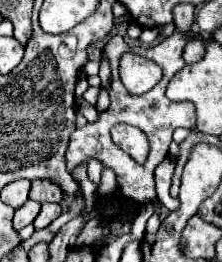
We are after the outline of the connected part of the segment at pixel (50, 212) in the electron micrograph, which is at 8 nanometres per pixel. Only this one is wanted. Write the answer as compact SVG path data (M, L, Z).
M55 203L41 205L41 213L39 213L37 219L33 221L33 227L35 227L35 229L43 229L43 227L47 227L51 221L55 221L59 215L61 215L61 207L59 207L59 205L55 205Z

